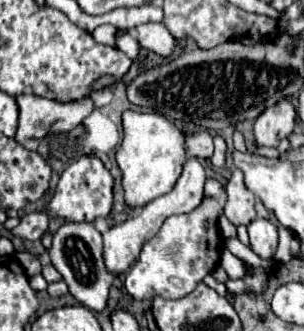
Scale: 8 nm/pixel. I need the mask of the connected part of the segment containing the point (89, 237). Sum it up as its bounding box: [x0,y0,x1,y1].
[49,222,113,310]

